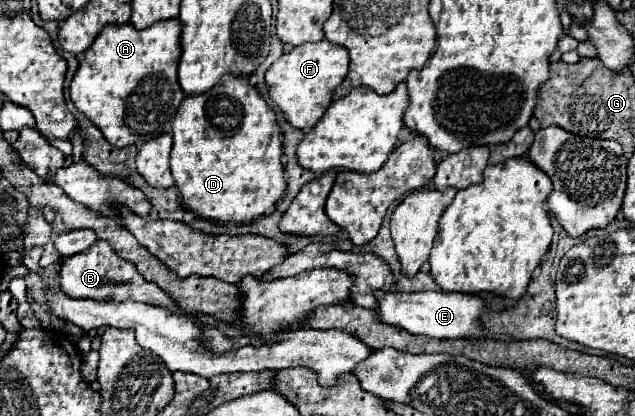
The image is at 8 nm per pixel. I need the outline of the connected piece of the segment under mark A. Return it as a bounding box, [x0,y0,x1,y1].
[70,19,184,149]

